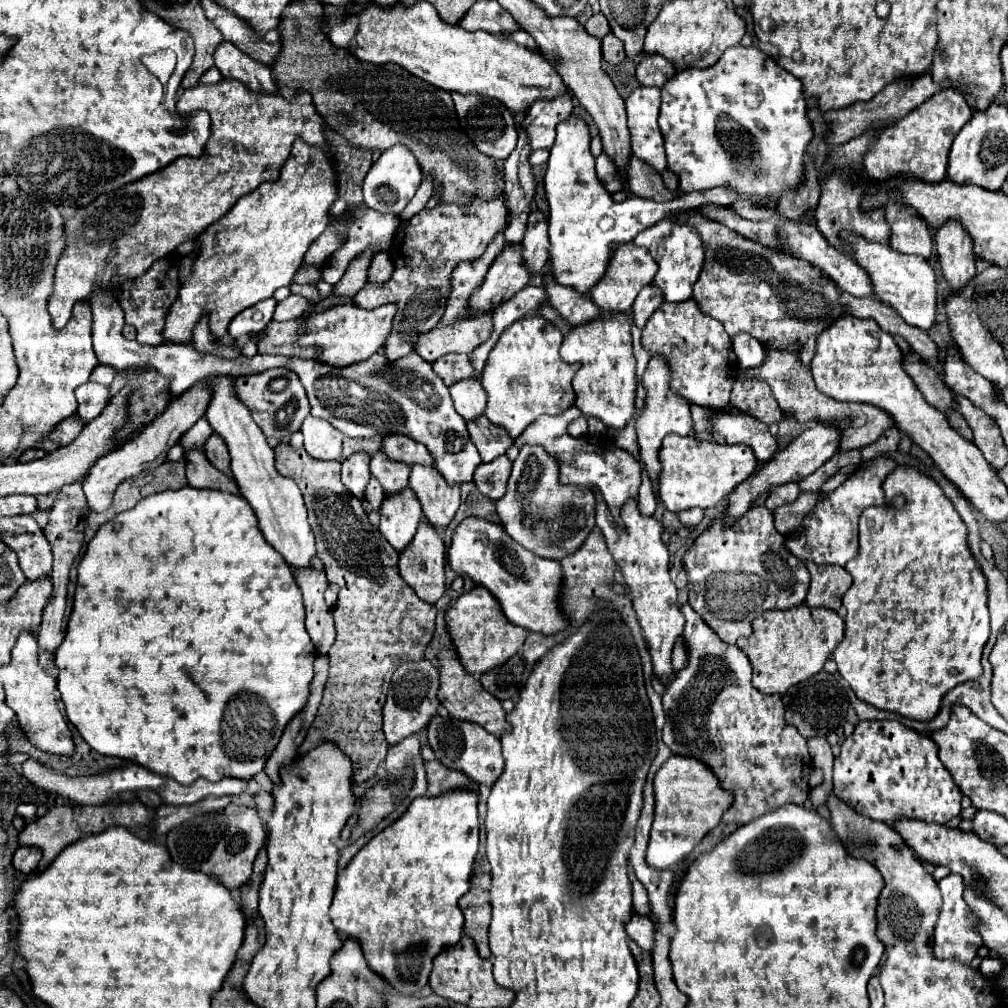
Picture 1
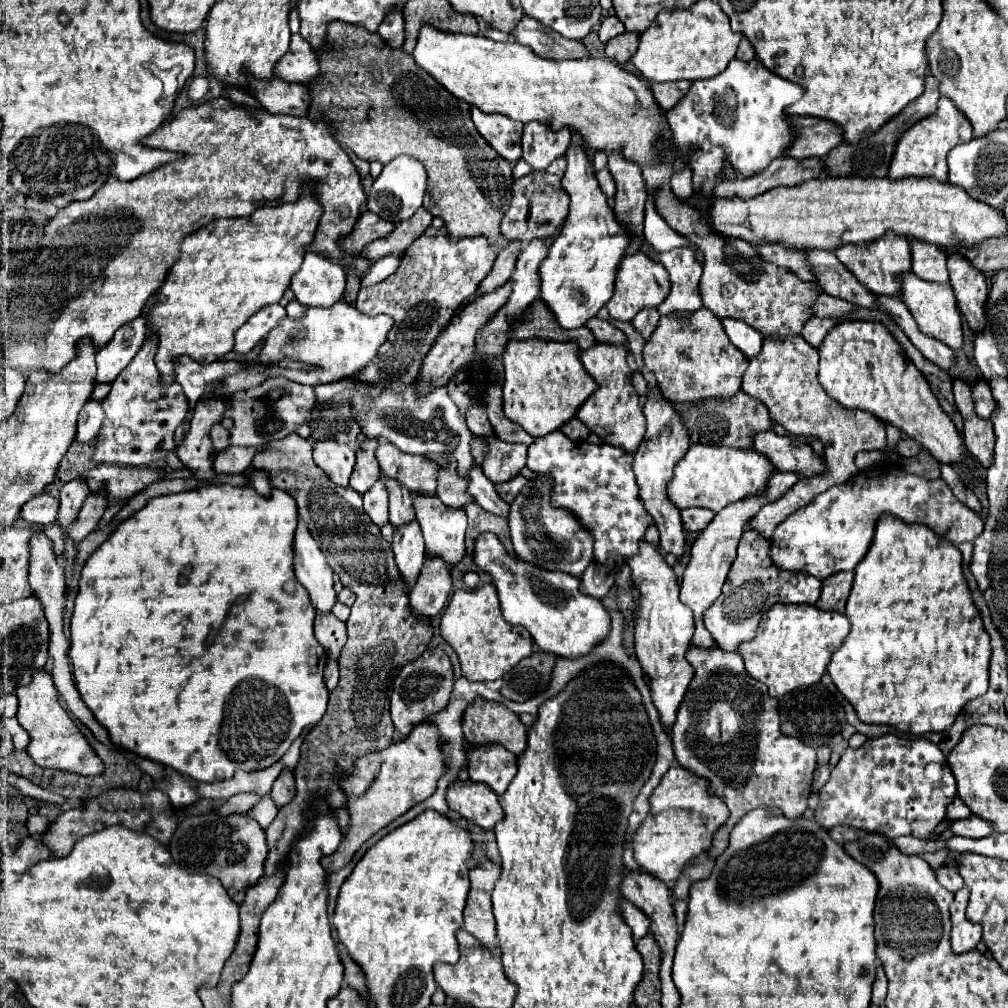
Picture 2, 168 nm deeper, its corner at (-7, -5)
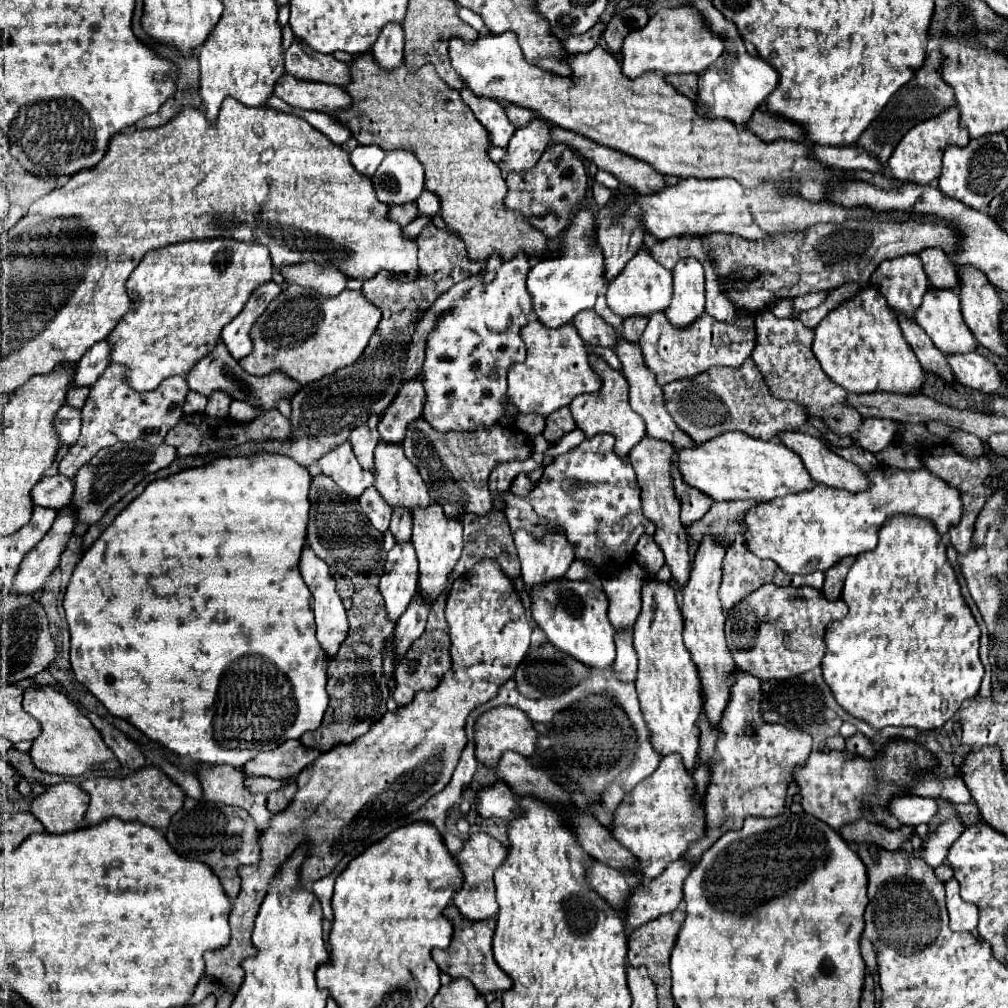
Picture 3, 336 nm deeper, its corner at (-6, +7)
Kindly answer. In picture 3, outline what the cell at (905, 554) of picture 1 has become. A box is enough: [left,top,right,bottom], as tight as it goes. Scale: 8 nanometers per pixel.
[822,514,984,730]

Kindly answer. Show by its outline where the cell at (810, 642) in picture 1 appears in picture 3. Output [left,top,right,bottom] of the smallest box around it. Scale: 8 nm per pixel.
[726,584,848,680]

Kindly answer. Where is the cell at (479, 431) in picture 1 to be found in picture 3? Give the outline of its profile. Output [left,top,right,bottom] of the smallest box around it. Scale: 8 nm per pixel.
[490,460,540,510]

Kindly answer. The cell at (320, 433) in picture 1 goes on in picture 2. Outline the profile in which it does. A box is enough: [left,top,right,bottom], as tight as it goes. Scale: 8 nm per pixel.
[313,440,355,488]

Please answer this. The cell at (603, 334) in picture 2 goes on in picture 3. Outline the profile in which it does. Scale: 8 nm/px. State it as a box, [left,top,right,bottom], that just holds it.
[614,336,694,450]

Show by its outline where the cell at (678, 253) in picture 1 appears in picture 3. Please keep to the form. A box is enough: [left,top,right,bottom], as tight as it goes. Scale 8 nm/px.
[666,258,704,328]

